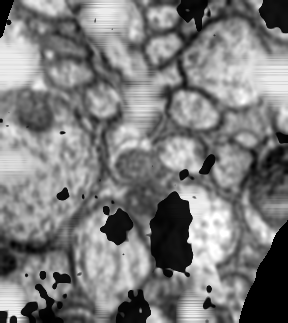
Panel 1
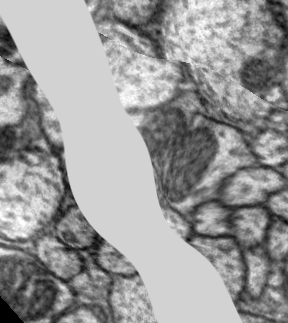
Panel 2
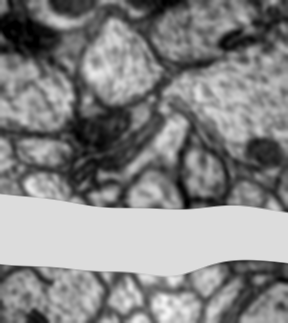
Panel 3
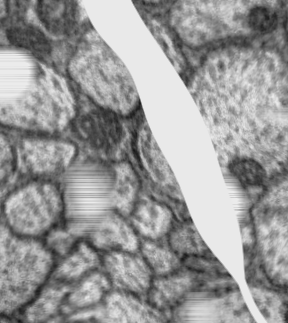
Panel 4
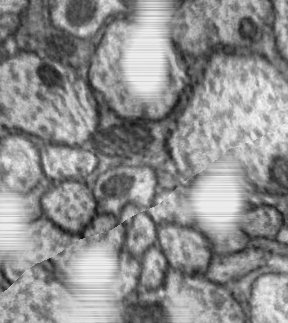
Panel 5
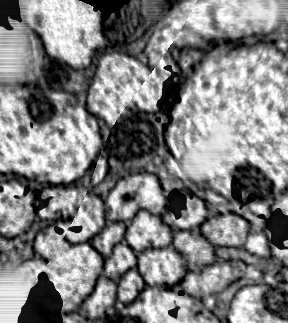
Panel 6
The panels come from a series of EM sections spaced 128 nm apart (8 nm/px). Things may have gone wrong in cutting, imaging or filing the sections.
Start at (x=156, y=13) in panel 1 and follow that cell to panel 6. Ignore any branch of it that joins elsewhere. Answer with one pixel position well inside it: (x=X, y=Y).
(x=130, y=287)

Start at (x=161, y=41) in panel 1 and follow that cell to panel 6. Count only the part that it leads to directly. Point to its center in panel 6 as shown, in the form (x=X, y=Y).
(x=124, y=259)

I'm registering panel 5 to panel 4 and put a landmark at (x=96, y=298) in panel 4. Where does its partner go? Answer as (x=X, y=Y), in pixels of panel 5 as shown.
(x=158, y=281)

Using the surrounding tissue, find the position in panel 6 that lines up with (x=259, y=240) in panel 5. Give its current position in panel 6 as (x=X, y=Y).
(x=231, y=251)

